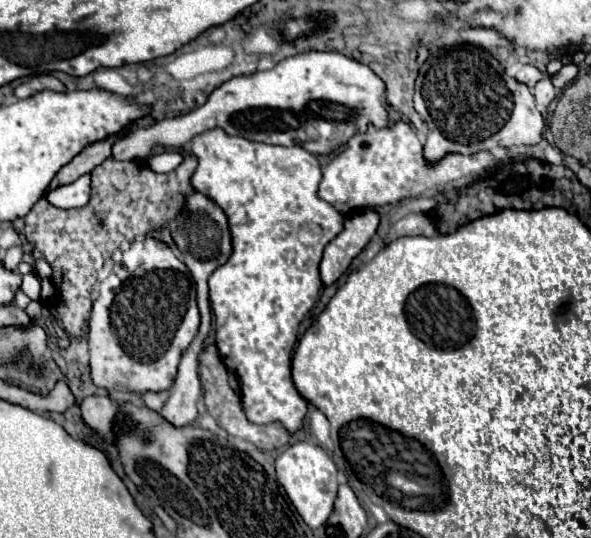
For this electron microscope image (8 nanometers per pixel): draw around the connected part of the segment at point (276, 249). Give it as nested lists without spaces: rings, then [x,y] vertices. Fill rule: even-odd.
[[[219,128],[203,132],[191,140],[189,150],[197,156],[199,166],[191,186],[221,206],[229,220],[233,254],[227,264],[209,276],[209,300],[215,314],[215,344],[223,364],[239,378],[241,404],[253,424],[281,422],[295,434],[307,414],[307,400],[297,392],[291,380],[291,358],[299,340],[299,324],[319,298],[319,262],[325,246],[343,230],[343,214],[317,196],[323,178],[319,160],[299,146],[271,146],[251,142],[241,136],[227,136]],[[303,226],[311,226],[311,244],[301,240]]]

